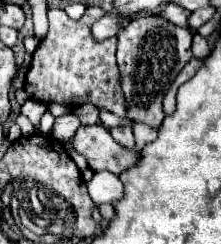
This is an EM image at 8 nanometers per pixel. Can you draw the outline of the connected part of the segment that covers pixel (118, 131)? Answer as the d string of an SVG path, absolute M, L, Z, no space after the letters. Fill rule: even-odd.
M114 127L114 129L110 129L110 133L112 133L114 141L120 143L122 147L126 147L130 151L134 149L134 135L132 135L130 127Z

